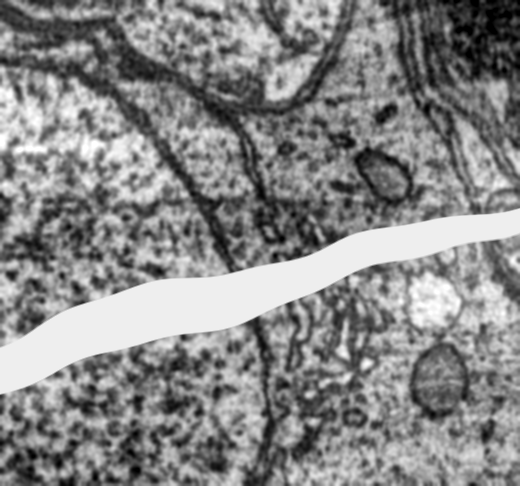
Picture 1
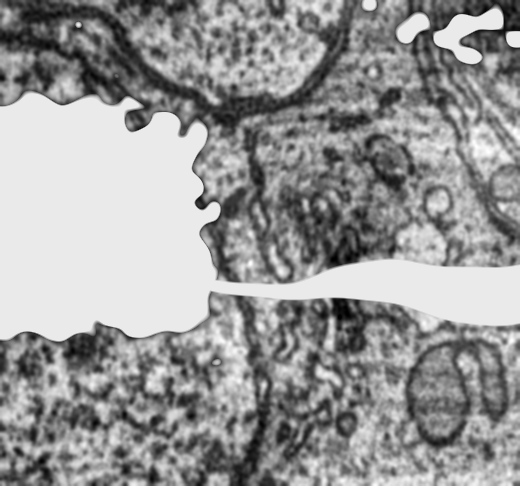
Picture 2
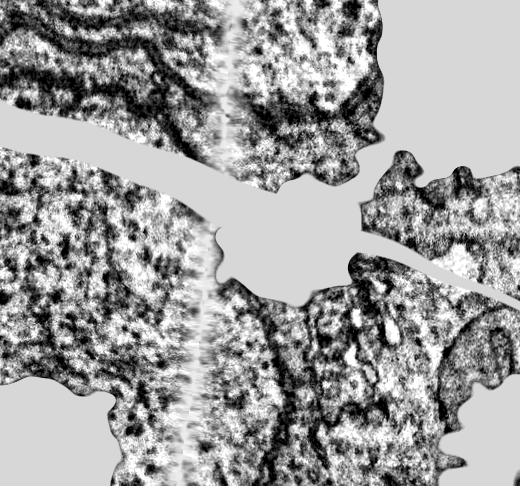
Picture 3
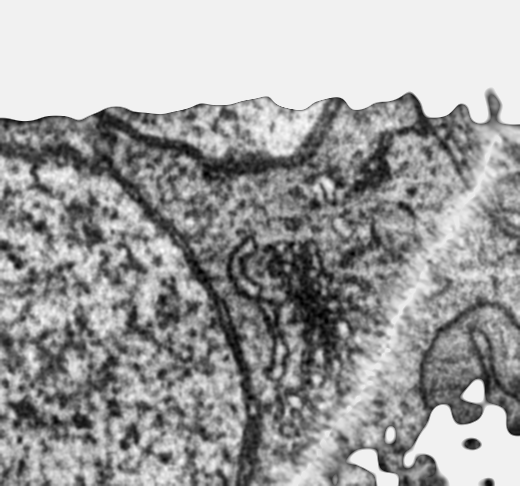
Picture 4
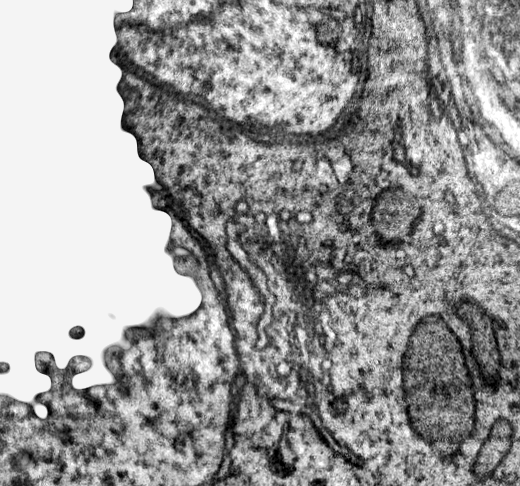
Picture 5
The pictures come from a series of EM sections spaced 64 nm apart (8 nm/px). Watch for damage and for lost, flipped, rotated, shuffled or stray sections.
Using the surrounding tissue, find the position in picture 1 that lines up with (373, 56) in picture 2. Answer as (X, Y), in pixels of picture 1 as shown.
(369, 66)

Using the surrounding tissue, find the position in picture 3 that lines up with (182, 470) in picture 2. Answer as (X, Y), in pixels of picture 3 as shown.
(216, 458)

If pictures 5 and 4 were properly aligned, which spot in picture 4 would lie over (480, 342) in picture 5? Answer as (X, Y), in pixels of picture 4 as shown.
(502, 350)

